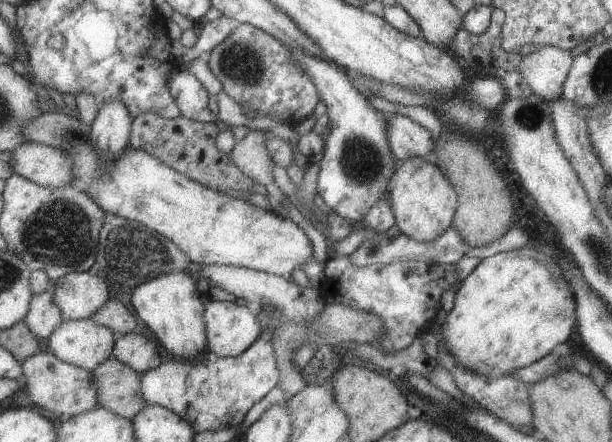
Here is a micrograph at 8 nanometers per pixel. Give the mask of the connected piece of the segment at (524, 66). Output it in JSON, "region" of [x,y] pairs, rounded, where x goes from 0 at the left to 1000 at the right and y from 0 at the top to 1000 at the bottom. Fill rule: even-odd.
{"region":[[[882,104],[877,115],[855,129],[848,161],[873,213],[891,226],[902,226],[918,219],[920,192],[935,145],[931,113],[908,104]]]}

